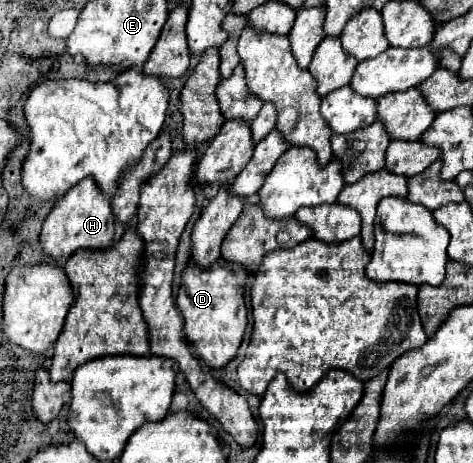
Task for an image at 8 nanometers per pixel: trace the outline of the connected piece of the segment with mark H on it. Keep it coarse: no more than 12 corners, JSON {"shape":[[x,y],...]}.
{"shape":[[94,180],[54,204],[42,252],[66,262],[108,248],[114,214]]}

